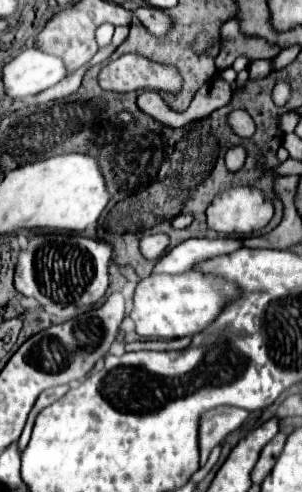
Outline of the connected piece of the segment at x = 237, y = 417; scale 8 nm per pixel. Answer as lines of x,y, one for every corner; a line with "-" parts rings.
217,406
215,410
207,410
207,414
201,414
199,420
201,466
205,466
207,456
223,440
223,436
237,430
247,420
247,416
249,416
247,410
229,408
229,406

